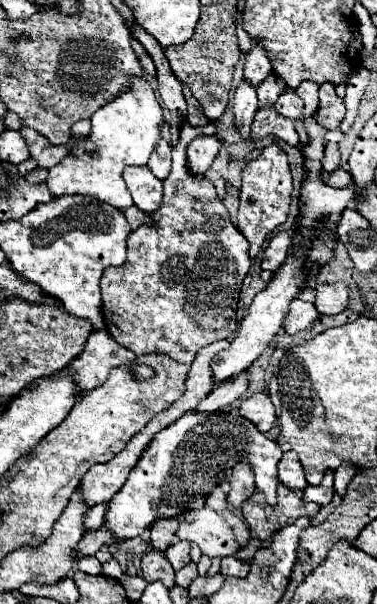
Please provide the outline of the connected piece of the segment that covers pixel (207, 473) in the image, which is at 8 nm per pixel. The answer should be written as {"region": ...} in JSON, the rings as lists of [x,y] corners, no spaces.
{"region":[[[187,411],[183,417],[179,417],[175,423],[159,431],[153,441],[147,445],[147,449],[141,453],[137,465],[131,469],[125,485],[121,487],[119,493],[115,493],[113,501],[109,501],[107,513],[105,513],[105,525],[113,533],[117,541],[133,539],[143,533],[143,529],[151,527],[157,519],[169,519],[177,517],[185,511],[191,509],[201,509],[205,505],[207,495],[221,483],[221,475],[225,475],[241,457],[249,457],[249,463],[253,465],[255,473],[255,489],[261,491],[267,499],[269,505],[277,503],[277,463],[281,459],[283,451],[277,447],[277,443],[257,431],[249,421],[245,421],[239,413],[197,413],[197,411]]]}

